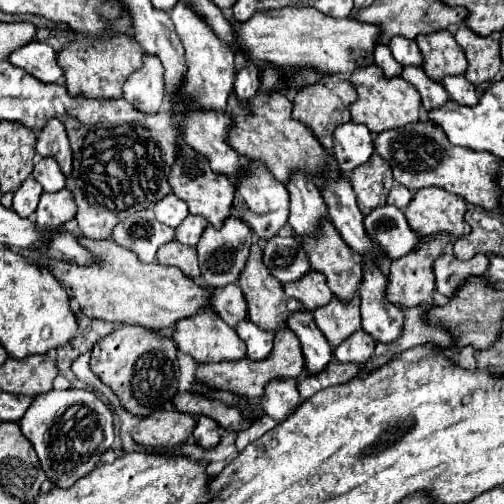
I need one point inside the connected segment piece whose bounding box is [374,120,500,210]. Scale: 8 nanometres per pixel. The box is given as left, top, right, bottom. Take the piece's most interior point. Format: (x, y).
(420, 155)

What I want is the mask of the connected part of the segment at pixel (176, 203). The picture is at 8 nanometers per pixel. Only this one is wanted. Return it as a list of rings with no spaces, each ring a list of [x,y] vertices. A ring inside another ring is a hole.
[[[168,194],[162,200],[158,200],[158,204],[154,204],[152,210],[156,214],[156,220],[160,220],[162,224],[172,226],[172,228],[176,228],[190,214],[188,206],[174,194]]]

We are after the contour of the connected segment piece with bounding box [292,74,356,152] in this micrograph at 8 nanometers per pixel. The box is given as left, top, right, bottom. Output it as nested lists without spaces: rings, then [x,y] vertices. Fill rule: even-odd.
[[[330,74],[330,76],[322,78],[318,84],[306,86],[306,88],[296,92],[292,116],[294,116],[294,120],[306,124],[316,134],[318,142],[322,144],[322,148],[326,148],[326,152],[332,152],[332,144],[334,144],[332,132],[334,132],[336,126],[340,126],[340,124],[350,120],[350,104],[354,100],[356,100],[354,86],[348,80],[342,80],[340,76]]]

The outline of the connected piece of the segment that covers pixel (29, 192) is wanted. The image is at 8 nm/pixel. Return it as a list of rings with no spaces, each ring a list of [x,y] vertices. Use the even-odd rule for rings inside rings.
[[[34,178],[24,180],[22,186],[14,194],[14,210],[16,210],[16,214],[18,216],[30,216],[38,206],[40,194],[42,194],[42,186]]]

